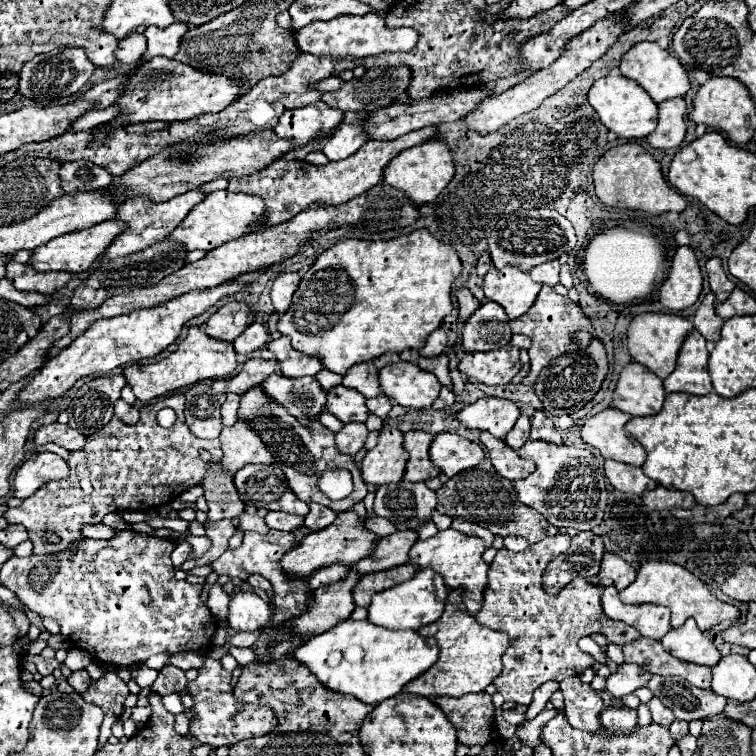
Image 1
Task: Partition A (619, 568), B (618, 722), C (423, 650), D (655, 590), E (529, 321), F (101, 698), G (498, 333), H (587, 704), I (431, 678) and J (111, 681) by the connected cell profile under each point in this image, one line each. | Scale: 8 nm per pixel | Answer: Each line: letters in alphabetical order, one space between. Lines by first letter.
A
B
C
D
E
F J
G
H
I

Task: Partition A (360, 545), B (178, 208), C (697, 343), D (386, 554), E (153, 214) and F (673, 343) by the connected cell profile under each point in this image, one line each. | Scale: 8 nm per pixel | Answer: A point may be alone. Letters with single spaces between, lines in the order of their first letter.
A
B E
C
D
F

